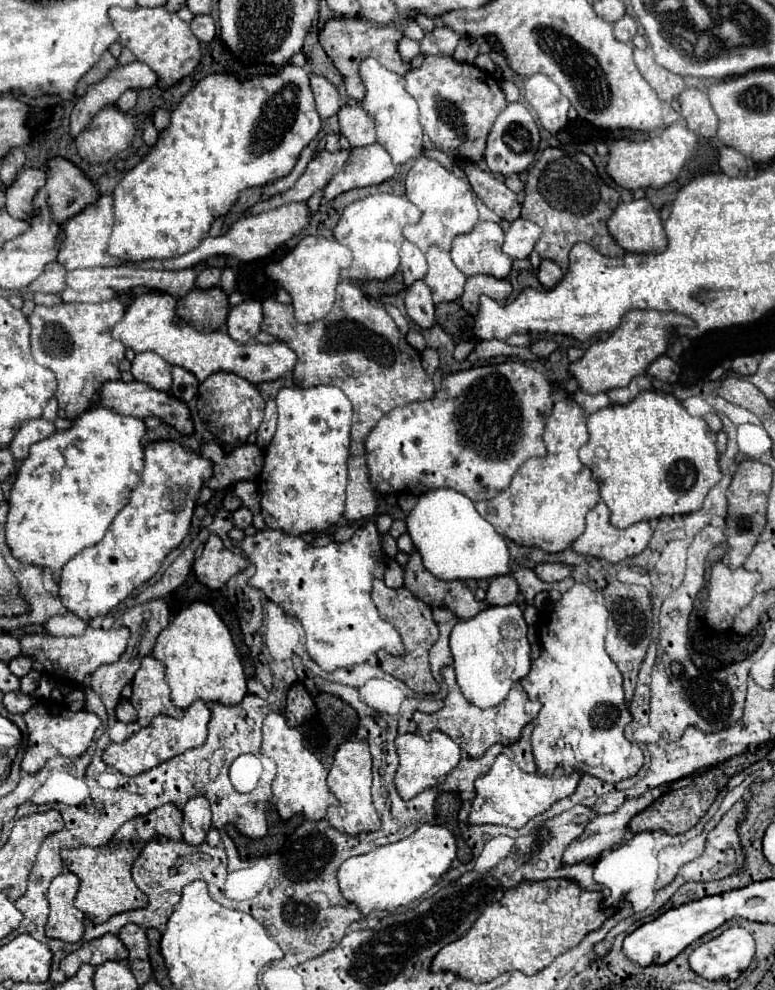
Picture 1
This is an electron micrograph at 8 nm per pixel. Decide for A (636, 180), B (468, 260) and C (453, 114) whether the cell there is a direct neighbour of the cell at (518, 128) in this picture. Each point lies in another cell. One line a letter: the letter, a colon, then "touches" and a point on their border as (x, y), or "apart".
A: apart
B: apart
C: touches (490, 130)

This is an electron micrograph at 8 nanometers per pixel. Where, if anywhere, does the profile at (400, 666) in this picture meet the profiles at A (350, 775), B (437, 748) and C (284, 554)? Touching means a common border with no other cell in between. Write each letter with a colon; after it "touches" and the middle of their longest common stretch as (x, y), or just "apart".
A: apart
B: apart
C: touches (385, 619)

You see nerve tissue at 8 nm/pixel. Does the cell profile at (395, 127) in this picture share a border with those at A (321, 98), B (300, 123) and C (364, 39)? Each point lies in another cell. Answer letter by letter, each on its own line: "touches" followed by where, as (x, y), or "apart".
A: apart
B: apart
C: touches (381, 64)

